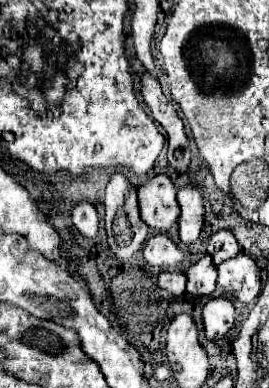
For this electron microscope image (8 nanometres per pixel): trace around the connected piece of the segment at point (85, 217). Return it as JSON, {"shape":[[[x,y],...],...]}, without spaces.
{"shape":[[[82,201],[72,211],[72,223],[84,239],[94,239],[98,233],[98,213],[92,203]]]}

